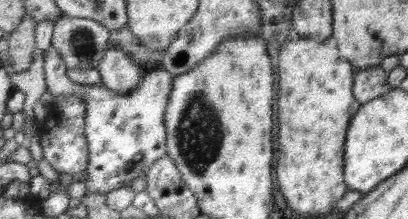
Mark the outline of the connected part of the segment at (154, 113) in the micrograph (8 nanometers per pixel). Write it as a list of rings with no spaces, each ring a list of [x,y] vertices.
[[[51,45],[43,54],[44,78],[53,97],[79,97],[87,108],[88,167],[86,191],[107,194],[129,186],[135,178],[145,176],[151,165],[168,153],[167,112],[175,76],[160,64],[142,66],[137,88],[121,94],[105,85],[84,87],[67,76],[67,64]]]

